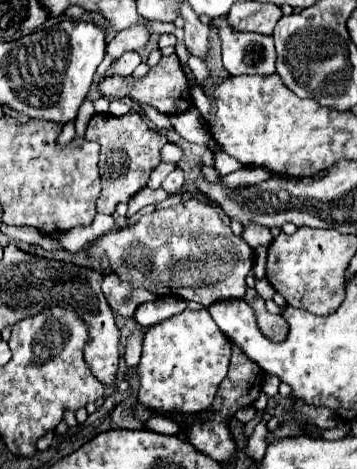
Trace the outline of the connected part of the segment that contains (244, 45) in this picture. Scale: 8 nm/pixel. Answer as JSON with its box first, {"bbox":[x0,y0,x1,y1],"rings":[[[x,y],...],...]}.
{"bbox":[212,18,274,76],"rings":[[[226,18],[212,20],[222,40],[222,64],[230,76],[240,74],[274,74],[274,40],[272,36],[252,32],[230,32]]]}

